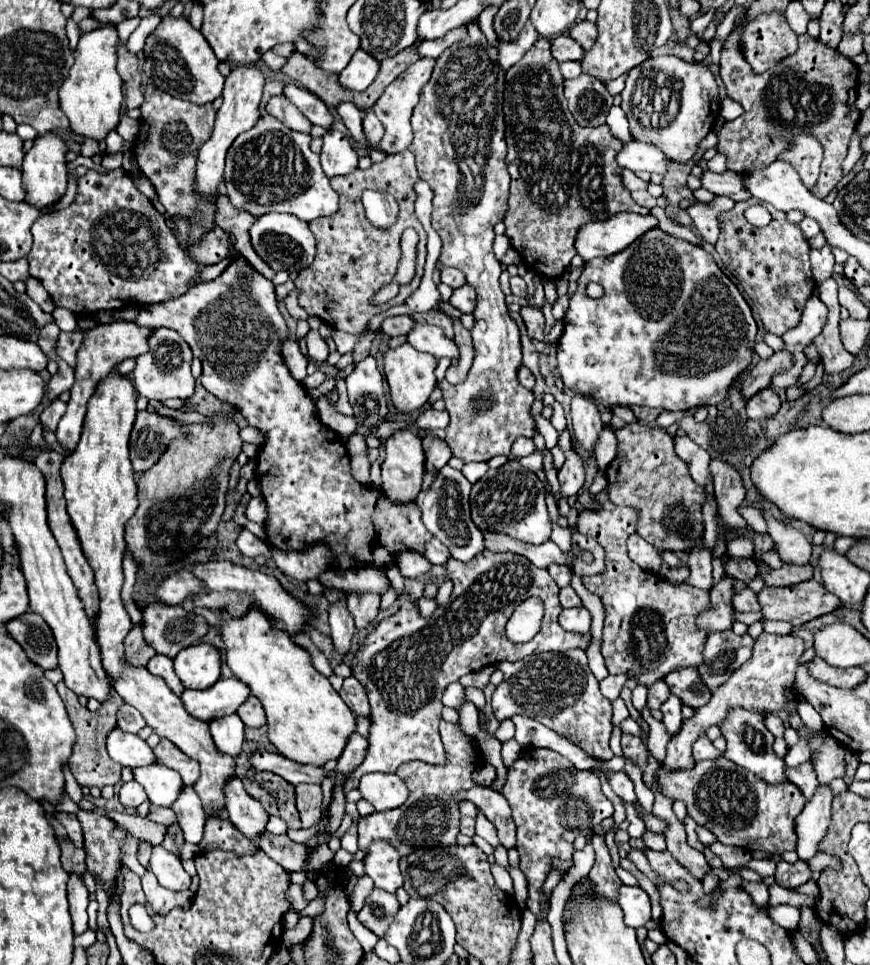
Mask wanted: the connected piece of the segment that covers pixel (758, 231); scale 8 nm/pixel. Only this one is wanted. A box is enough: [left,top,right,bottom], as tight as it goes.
[716,200,816,336]

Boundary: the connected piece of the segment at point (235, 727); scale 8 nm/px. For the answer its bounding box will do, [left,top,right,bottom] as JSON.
[210,714,244,758]

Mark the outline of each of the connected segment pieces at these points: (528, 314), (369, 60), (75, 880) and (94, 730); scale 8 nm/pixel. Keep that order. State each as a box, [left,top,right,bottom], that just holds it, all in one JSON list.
[[520,308,544,340],[340,50,380,90],[68,874,90,936],[56,680,124,788]]

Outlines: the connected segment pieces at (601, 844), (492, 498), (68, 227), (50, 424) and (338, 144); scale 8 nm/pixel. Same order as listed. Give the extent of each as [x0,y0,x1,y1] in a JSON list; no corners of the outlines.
[[588,836,622,900],[470,462,552,544],[26,168,200,314],[40,400,66,430],[320,130,358,178]]

